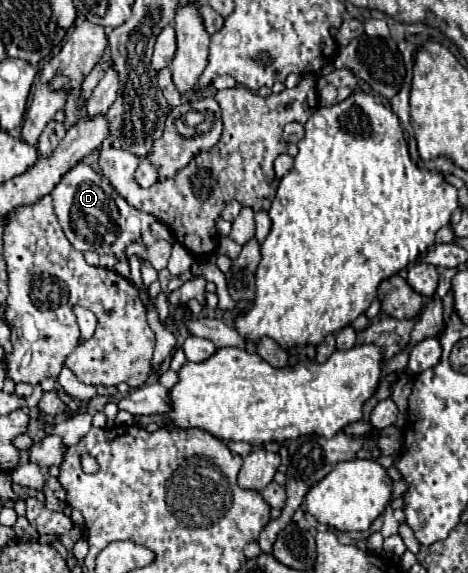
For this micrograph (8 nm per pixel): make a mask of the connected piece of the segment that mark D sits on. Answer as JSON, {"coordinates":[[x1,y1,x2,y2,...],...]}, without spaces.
{"coordinates":[[79,162,61,178,61,182,51,192,51,198,55,202,55,214,67,240,79,252,103,252,103,246,107,246,107,252,111,252,109,242,117,242,119,256,123,258,125,246,141,238,141,212,129,206,127,200,107,182,105,176,99,176,85,162]]}

